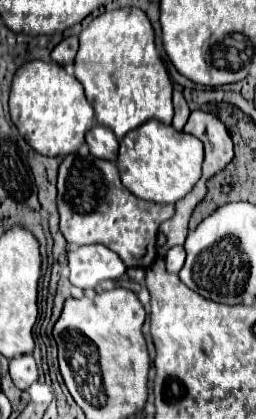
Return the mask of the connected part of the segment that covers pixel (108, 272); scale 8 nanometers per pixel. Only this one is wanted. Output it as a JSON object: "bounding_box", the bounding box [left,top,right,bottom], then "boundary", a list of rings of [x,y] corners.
{"bounding_box":[69,244,125,288],"boundary":[[[101,244],[71,250],[69,268],[69,280],[77,288],[95,288],[101,280],[117,280],[121,274],[125,274],[125,264],[121,258]]]}

